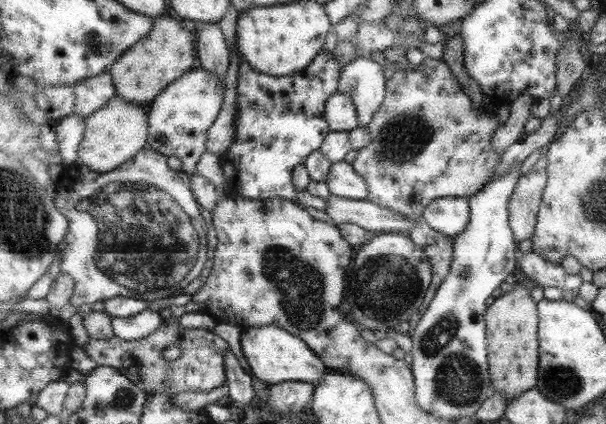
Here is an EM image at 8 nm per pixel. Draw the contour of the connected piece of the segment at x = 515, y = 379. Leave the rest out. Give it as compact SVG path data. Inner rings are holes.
M510 283L504 294L490 305L486 319L492 386L510 402L538 384L541 355L539 303L526 286Z

